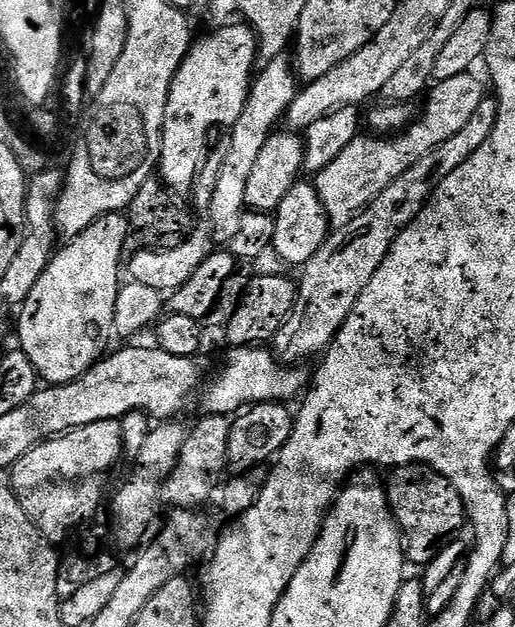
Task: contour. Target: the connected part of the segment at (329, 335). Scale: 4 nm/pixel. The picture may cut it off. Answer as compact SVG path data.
M486 96L479 108L475 108L475 116L471 116L471 120L467 120L467 124L463 124L463 128L459 128L451 140L443 140L443 144L427 152L419 164L411 164L411 168L407 168L399 180L387 184L387 188L383 188L383 192L371 200L366 210L359 212L351 224L333 230L323 248L319 248L319 252L305 262L300 271L302 274L295 308L287 324L283 324L283 328L279 328L277 335L271 339L272 349L282 361L301 364L304 358L316 359L328 350L351 308L355 308L363 288L367 288L371 276L375 276L389 255L395 239L402 230L413 224L415 216L419 216L425 203L436 194L439 184L443 184L443 180L447 180L447 176L451 176L459 164L467 164L467 160L471 160L471 156L475 156L475 152L479 152L479 148L489 139L497 123L498 105L496 97Z

